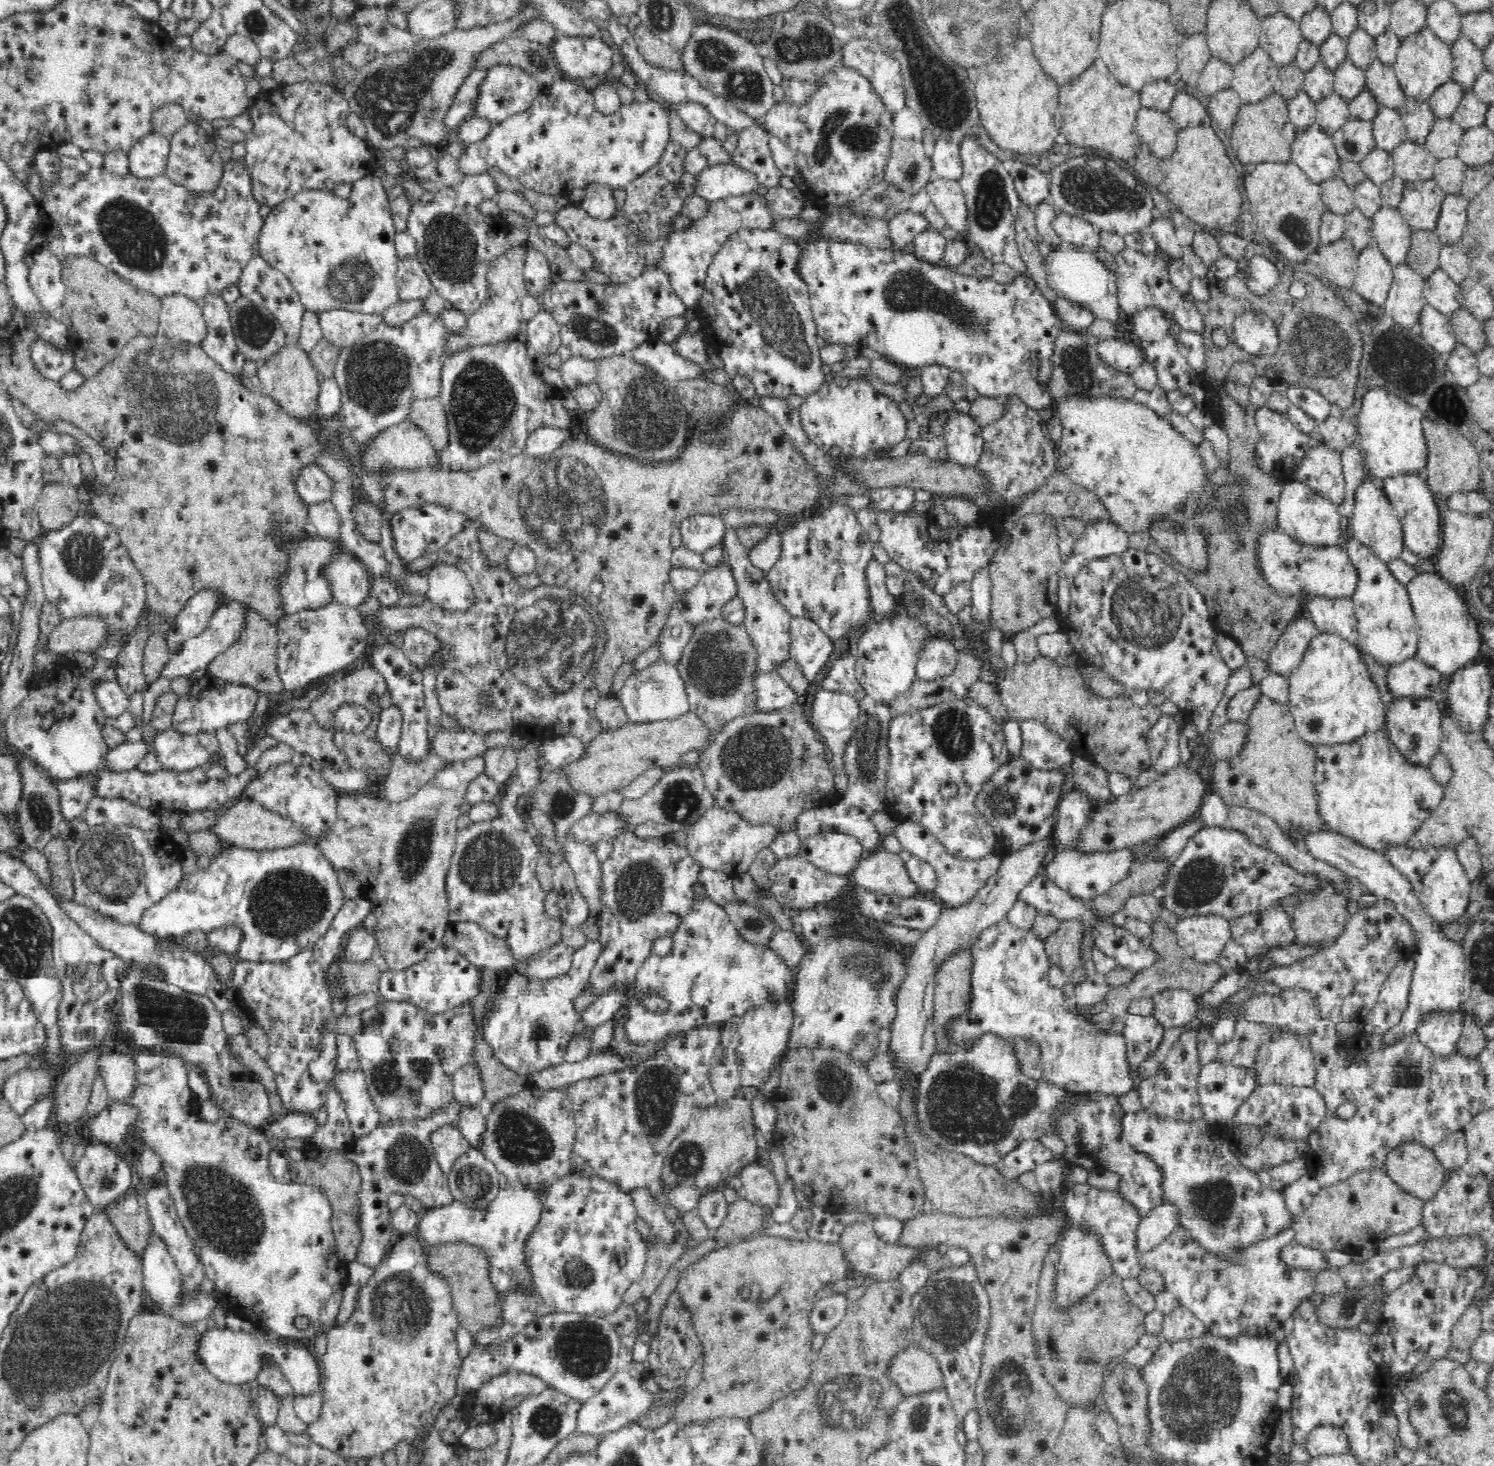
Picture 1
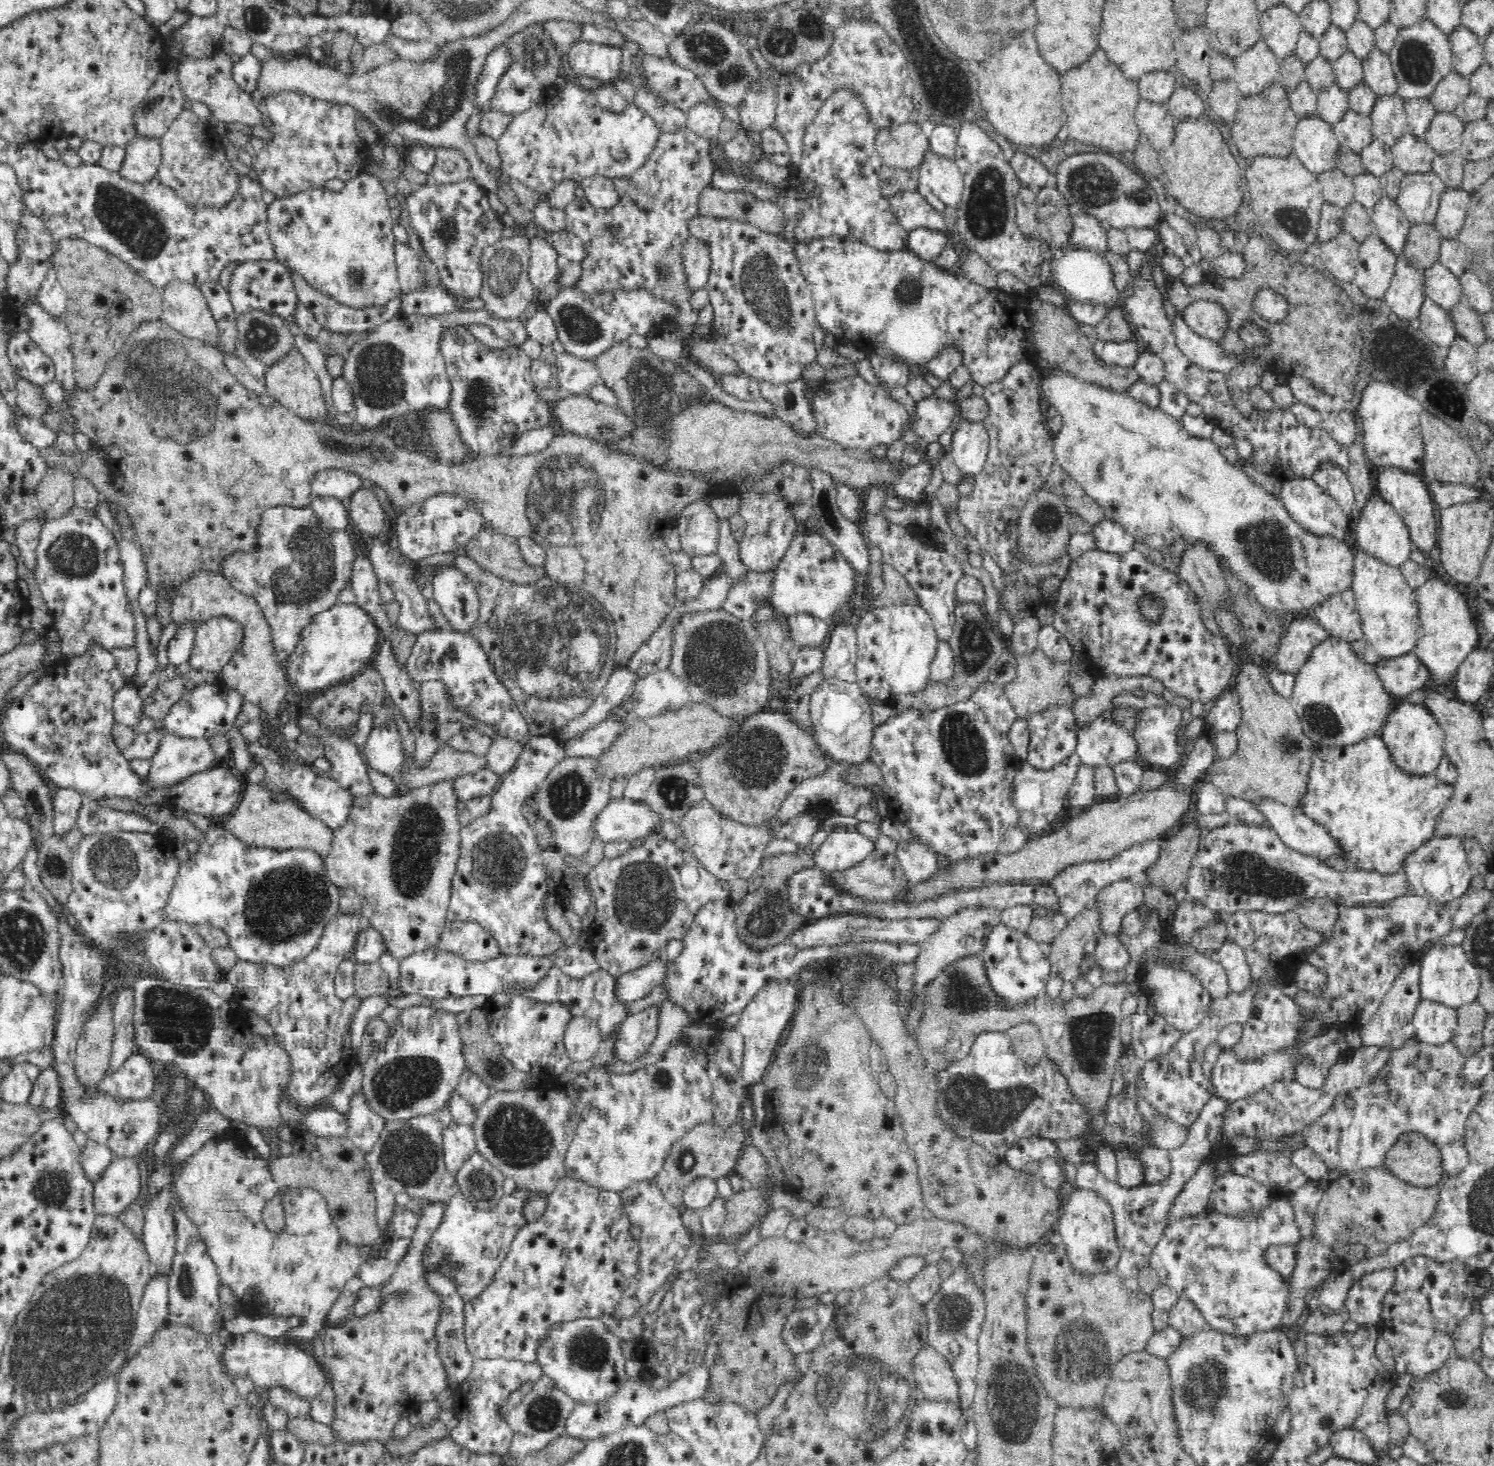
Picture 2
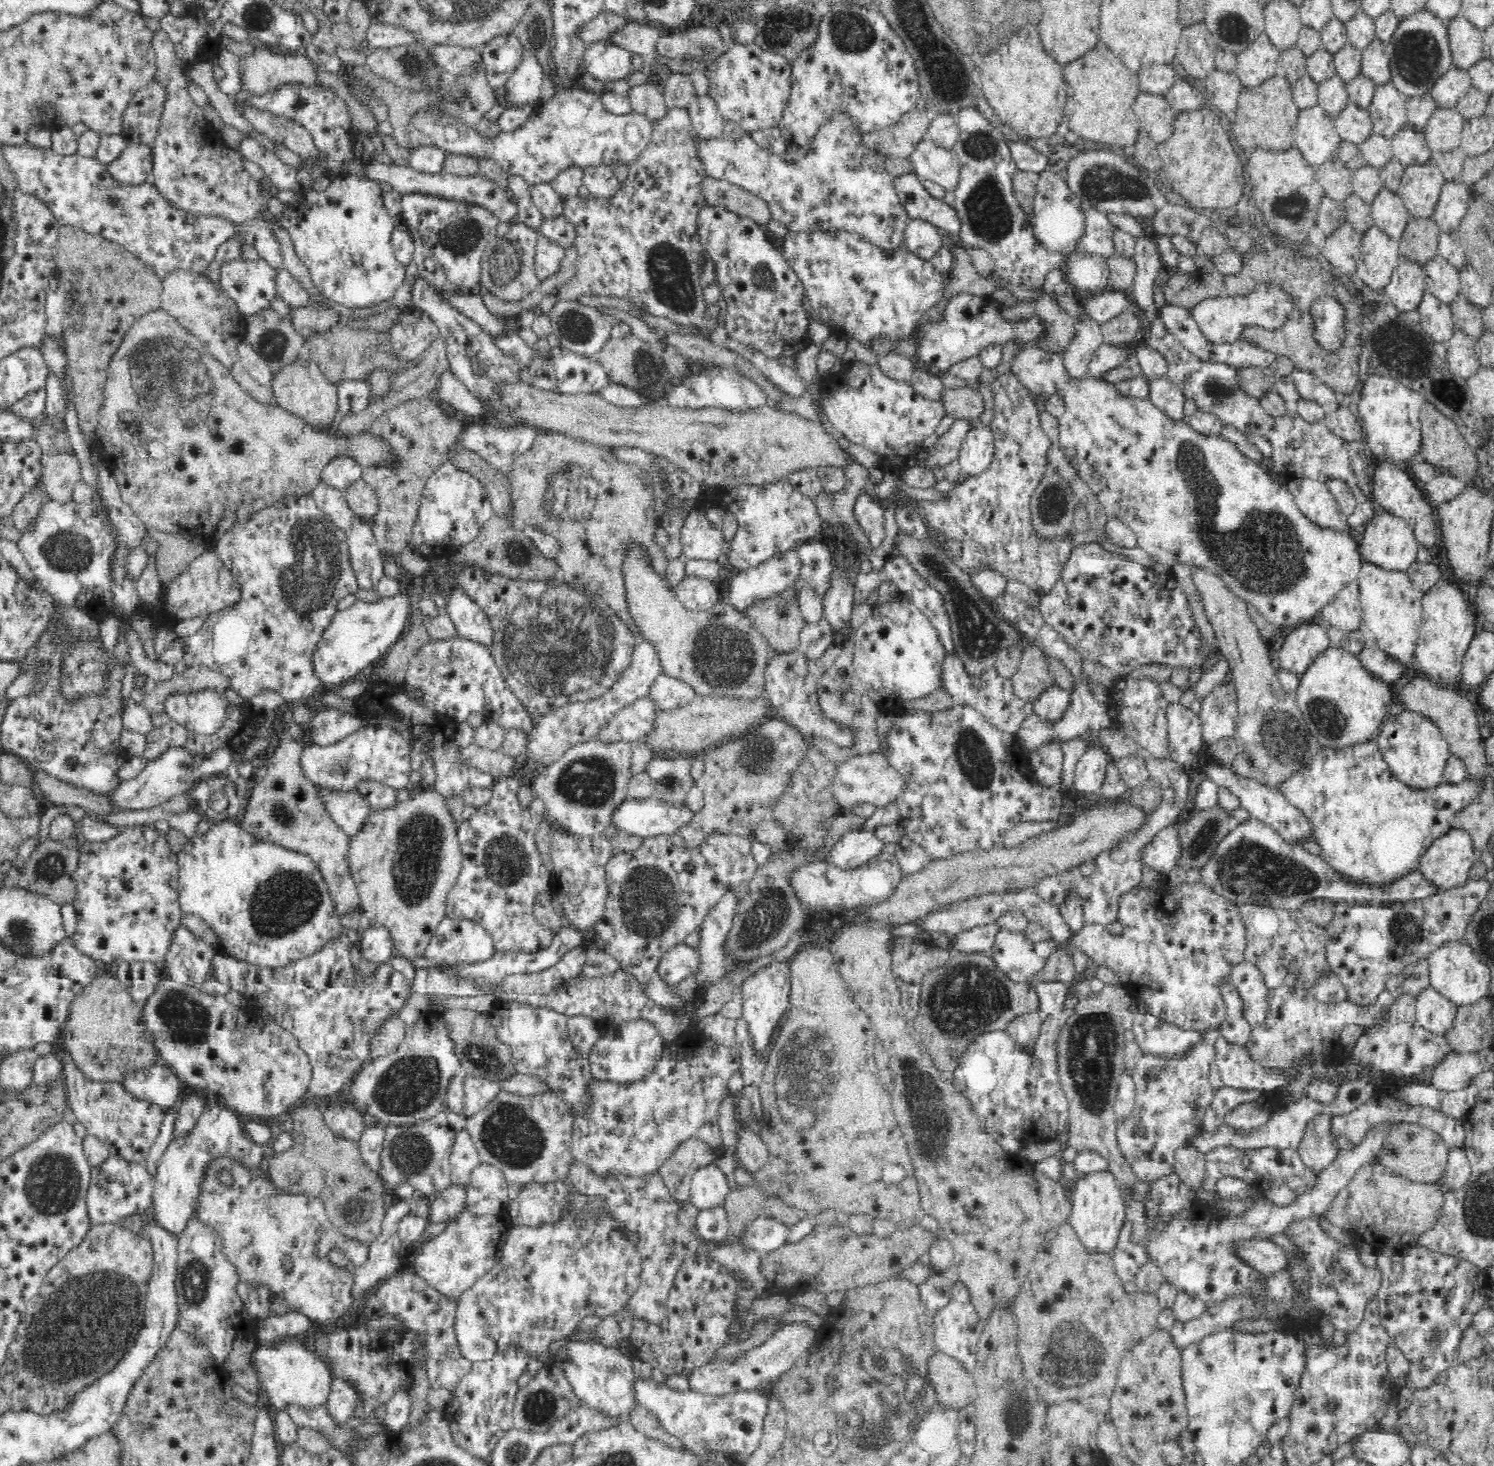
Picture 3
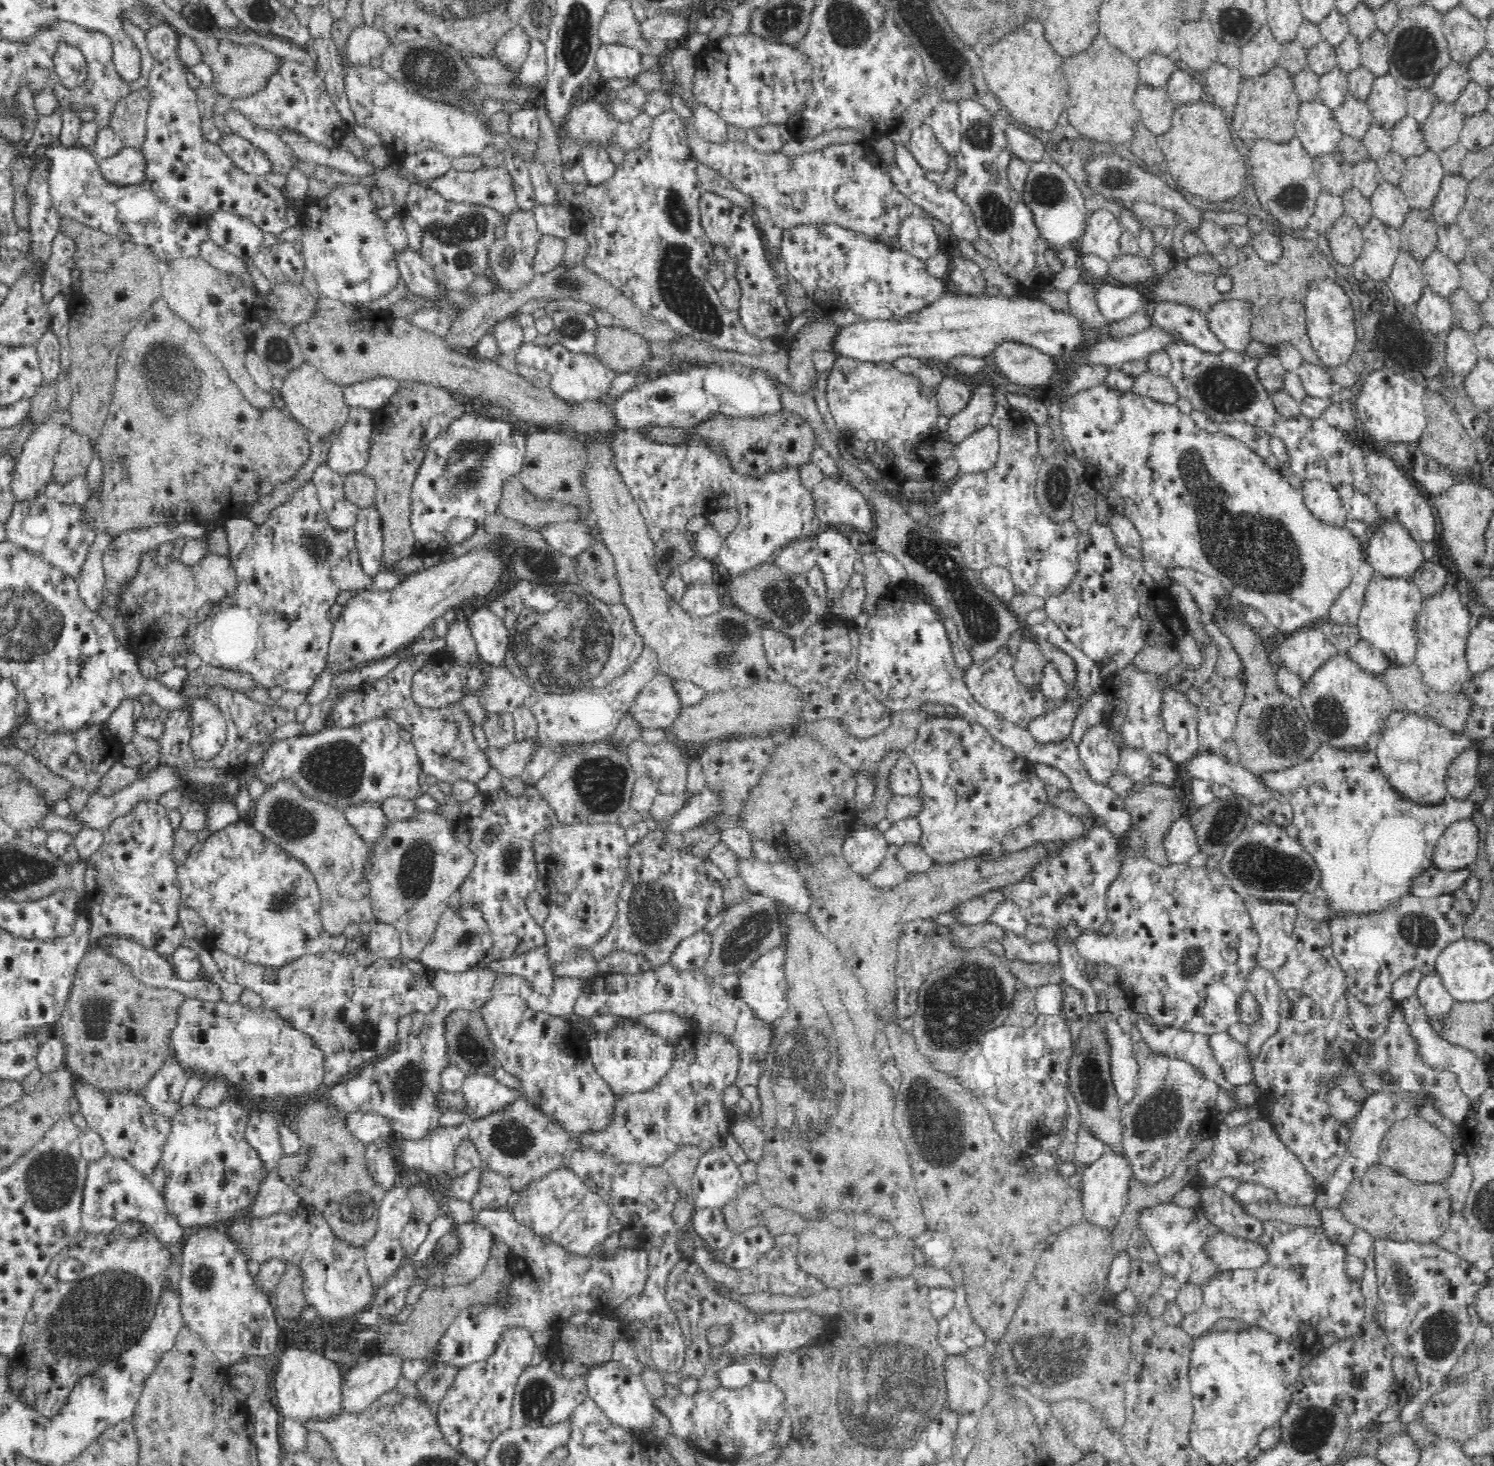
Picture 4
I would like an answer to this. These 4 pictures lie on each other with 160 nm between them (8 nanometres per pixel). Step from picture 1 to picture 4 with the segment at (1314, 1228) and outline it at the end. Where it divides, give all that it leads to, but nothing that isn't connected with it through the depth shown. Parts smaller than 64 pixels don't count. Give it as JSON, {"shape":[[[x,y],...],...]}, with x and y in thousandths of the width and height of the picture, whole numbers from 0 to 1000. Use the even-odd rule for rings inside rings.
{"shape":[[[923,793],[917,795],[913,802],[904,805],[896,823],[901,832],[918,844],[960,849],[969,838],[972,827],[968,808],[947,806]]]}

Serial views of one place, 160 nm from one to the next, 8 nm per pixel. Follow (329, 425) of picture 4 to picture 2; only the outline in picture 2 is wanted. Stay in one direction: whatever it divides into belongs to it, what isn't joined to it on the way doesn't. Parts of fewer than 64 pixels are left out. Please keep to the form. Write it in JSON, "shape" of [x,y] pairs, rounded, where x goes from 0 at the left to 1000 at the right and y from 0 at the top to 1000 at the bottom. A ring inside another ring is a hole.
{"shape":[[[195,237],[189,246],[179,250],[176,260],[174,261],[175,267],[191,277],[202,286],[216,288],[220,284],[220,276],[216,269],[216,262],[206,247],[199,237]]]}

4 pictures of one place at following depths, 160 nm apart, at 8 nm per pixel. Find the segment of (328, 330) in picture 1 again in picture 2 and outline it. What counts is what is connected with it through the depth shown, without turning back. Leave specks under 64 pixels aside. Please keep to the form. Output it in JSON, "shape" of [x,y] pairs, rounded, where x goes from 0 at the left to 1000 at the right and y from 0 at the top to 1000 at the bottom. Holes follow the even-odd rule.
{"shape":[[[193,183],[193,188],[197,193],[197,198],[199,199],[199,203],[203,207],[210,215],[210,217],[218,224],[221,226],[225,226],[227,227],[238,226],[241,228],[242,226],[248,226],[251,222],[264,217],[269,212],[269,201],[270,199],[266,200],[264,203],[262,203],[258,207],[252,209],[248,209],[244,211],[237,211],[232,209],[232,208],[227,207],[225,204],[221,201],[216,200],[214,197],[209,196],[207,192],[203,190],[203,188],[201,185],[197,185]]]}

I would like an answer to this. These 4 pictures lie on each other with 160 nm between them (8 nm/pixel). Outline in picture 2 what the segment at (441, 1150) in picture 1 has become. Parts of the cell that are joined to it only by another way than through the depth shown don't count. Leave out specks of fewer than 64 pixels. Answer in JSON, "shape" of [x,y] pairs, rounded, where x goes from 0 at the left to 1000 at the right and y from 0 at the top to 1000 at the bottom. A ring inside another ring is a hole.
{"shape":[[[303,765],[297,774],[297,793],[300,799],[305,802],[311,793],[320,786],[317,769]]]}

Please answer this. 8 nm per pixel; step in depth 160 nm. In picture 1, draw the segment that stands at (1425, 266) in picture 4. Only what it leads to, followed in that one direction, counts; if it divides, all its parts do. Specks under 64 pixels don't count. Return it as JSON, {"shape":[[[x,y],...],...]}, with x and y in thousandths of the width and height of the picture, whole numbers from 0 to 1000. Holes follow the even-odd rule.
{"shape":[[[964,182],[954,189],[952,199],[955,207],[967,215],[971,216],[979,207],[977,194],[975,194]]]}

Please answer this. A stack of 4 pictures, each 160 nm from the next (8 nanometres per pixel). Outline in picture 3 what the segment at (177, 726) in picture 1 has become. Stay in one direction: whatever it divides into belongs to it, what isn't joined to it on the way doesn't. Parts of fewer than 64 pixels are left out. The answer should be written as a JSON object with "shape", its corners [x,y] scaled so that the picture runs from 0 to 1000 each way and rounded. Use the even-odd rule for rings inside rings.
{"shape":[[[138,471],[114,473],[110,476],[110,482],[114,492],[124,495],[130,501],[141,503],[149,495],[154,480],[144,471]]]}

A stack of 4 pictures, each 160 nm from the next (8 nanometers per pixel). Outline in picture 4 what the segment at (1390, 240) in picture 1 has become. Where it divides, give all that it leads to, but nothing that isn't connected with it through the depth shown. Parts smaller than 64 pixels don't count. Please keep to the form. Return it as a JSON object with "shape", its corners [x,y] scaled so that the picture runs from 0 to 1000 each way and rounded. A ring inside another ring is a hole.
{"shape":[[[928,123],[920,130],[917,136],[919,147],[933,156],[936,156],[945,143],[936,127]]]}

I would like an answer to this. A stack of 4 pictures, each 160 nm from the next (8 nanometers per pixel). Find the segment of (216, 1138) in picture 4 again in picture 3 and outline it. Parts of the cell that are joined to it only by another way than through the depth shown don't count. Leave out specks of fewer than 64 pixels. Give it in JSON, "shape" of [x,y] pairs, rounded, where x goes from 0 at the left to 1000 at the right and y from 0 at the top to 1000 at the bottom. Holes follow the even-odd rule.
{"shape":[[[143,752],[139,753],[139,756],[137,756],[134,763],[133,762],[131,767],[126,774],[116,776],[106,794],[106,799],[102,803],[103,830],[108,837],[120,842],[126,834],[131,830],[133,824],[134,824],[135,809],[138,805],[138,797],[142,794],[142,791],[155,791],[167,798],[173,798],[175,793],[176,784],[170,780],[163,773],[162,763],[154,755]]]}

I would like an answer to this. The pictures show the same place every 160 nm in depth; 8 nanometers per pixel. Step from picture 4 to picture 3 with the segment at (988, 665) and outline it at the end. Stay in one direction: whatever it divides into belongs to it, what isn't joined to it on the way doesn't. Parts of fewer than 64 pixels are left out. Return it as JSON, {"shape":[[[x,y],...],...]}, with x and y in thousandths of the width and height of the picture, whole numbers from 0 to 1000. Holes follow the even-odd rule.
{"shape":[[[633,445],[633,454],[631,455],[631,469],[636,473],[640,480],[646,480],[654,484],[659,491],[667,497],[674,500],[680,500],[684,497],[684,492],[692,486],[692,479],[680,474],[675,462],[671,462],[667,458],[667,456],[661,456],[657,461],[650,461],[647,458],[645,451],[639,445]]]}

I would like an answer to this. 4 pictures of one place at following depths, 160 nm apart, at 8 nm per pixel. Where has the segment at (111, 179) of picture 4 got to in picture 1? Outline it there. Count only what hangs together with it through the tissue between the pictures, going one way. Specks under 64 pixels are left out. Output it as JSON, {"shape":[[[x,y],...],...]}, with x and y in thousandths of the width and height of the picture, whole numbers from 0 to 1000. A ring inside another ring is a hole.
{"shape":[[[99,91],[94,93],[84,104],[86,119],[93,122],[108,119],[113,106],[113,93]]]}

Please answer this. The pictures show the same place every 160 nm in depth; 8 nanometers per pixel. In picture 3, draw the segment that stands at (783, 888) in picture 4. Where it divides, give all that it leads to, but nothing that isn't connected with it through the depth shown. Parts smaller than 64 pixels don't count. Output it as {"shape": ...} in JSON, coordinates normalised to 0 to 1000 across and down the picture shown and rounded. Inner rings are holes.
{"shape":[[[592,580],[572,593],[564,593],[556,587],[537,589],[527,596],[527,602],[536,618],[546,626],[556,620],[572,619],[591,615],[601,605],[604,597],[598,582]]]}

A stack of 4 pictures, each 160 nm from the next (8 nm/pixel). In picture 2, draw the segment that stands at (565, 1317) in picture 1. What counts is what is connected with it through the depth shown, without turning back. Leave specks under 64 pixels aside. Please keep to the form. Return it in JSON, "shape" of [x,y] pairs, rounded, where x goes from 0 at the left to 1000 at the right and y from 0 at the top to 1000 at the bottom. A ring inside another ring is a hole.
{"shape":[[[387,899],[374,902],[368,907],[367,913],[360,920],[360,930],[372,945],[387,957],[392,958],[407,956],[420,941],[420,927],[415,914],[401,900]]]}

